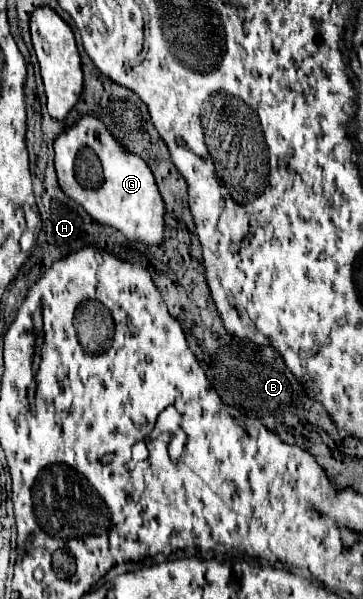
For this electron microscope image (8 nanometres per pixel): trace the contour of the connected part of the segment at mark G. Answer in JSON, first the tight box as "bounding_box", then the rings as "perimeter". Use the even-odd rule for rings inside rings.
{"bounding_box":[54,117,166,247],"perimeter":[[[82,117],[74,127],[54,141],[54,163],[62,191],[80,203],[86,213],[116,231],[128,241],[140,241],[150,247],[164,245],[166,205],[154,181],[150,167],[134,153],[128,153],[96,117]]]}

